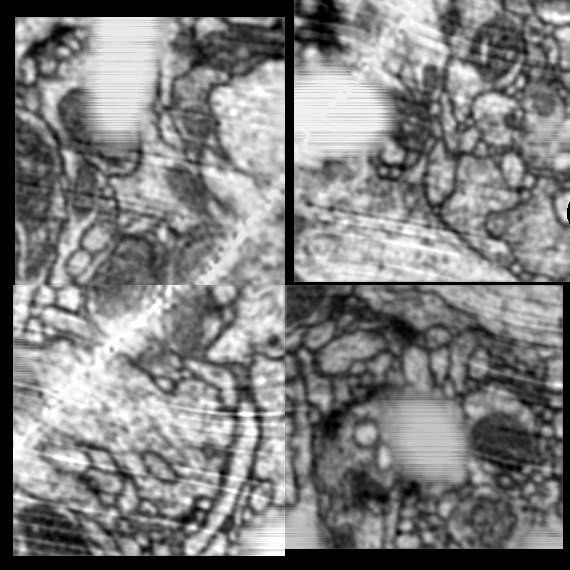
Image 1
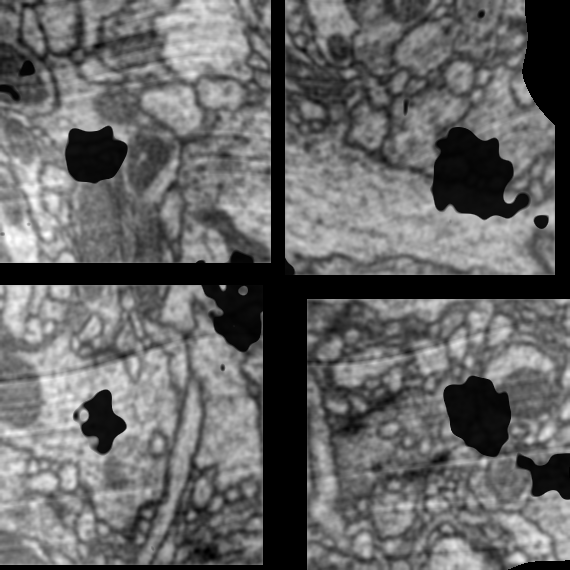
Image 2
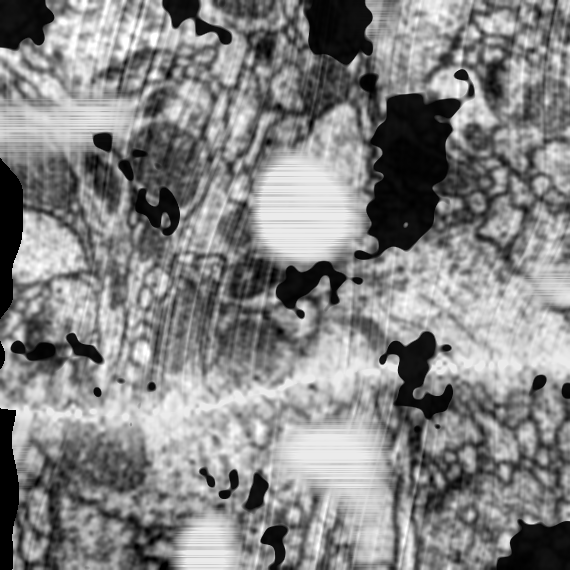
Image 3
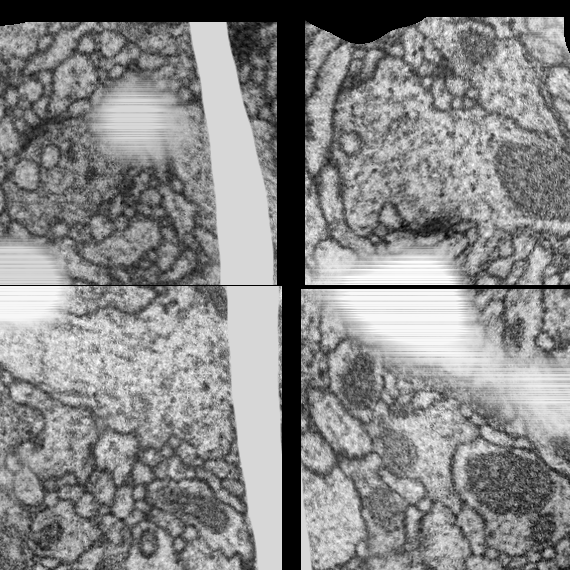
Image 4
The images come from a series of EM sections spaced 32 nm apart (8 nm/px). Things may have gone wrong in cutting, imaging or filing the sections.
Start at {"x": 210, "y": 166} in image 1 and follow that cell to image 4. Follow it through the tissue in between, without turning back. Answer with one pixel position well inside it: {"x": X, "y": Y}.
{"x": 341, "y": 432}

